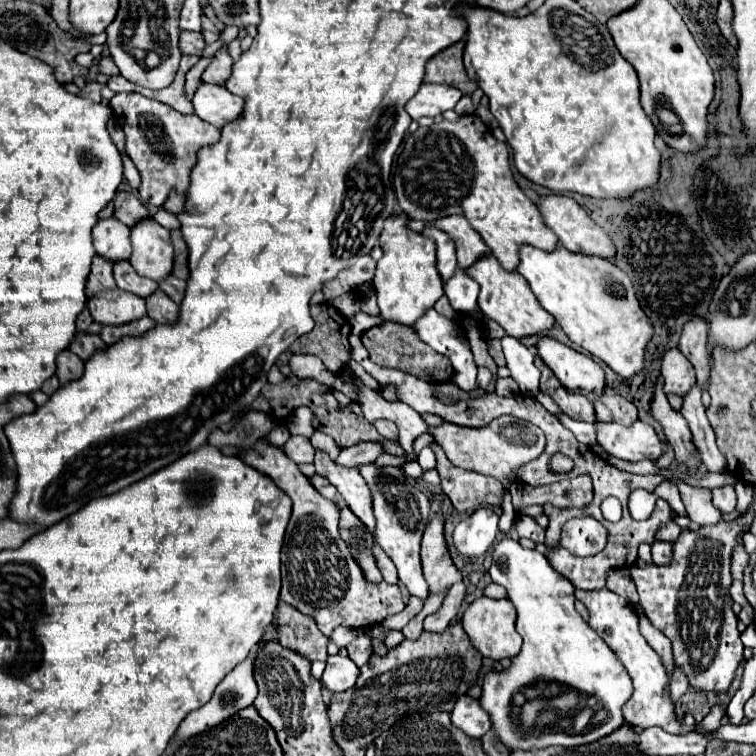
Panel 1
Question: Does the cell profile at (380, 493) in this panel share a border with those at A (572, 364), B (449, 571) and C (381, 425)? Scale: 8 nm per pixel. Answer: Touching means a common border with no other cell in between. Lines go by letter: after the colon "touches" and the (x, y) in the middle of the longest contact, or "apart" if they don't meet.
A: apart
B: touches (420, 557)
C: apart

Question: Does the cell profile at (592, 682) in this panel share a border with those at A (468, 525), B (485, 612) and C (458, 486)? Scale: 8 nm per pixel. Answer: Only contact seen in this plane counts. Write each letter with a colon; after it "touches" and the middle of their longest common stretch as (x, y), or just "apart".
A: touches (498, 526)
B: touches (515, 625)
C: touches (503, 495)

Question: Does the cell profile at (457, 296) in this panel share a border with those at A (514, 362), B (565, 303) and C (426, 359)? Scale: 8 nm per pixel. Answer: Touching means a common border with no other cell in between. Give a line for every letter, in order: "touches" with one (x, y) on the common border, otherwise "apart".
A: apart
B: apart
C: apart

